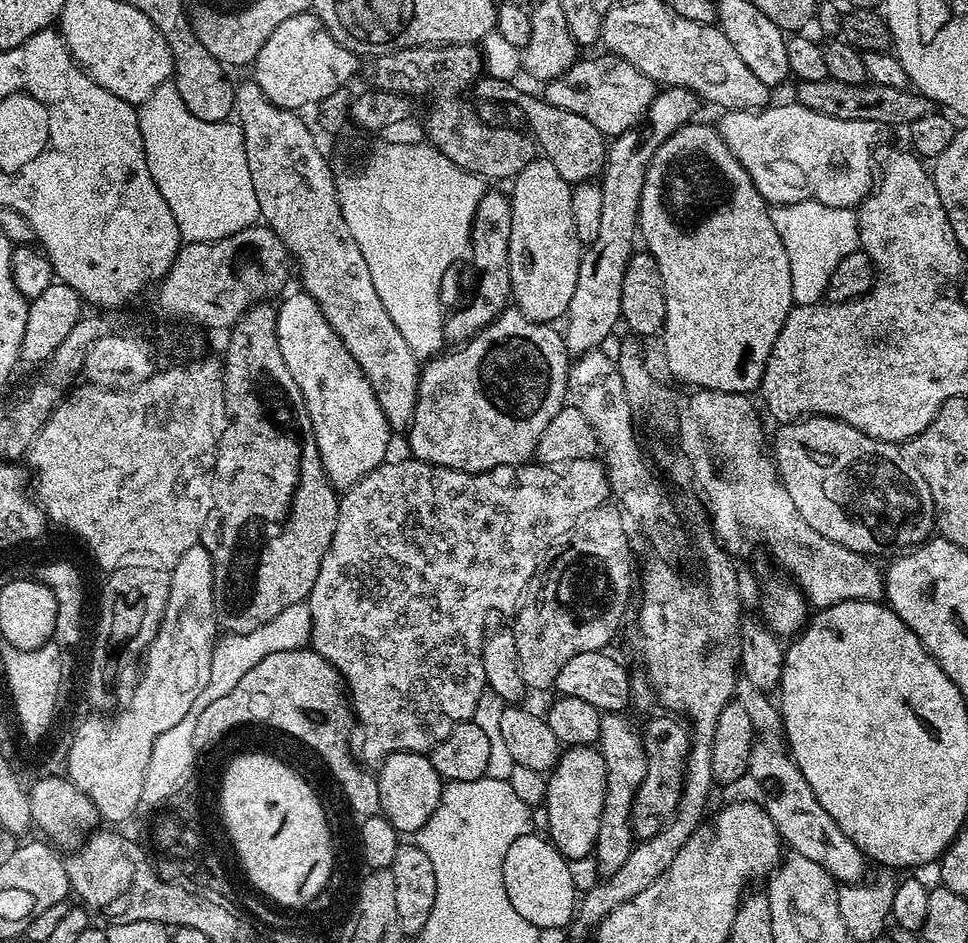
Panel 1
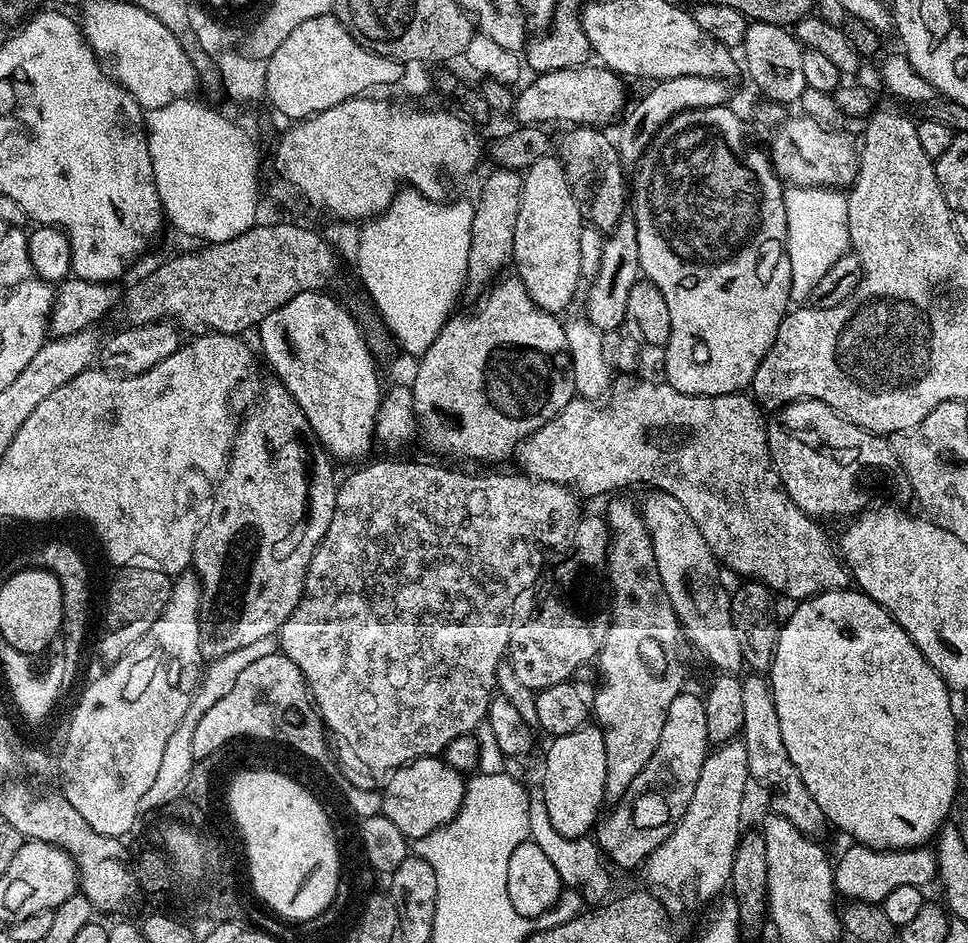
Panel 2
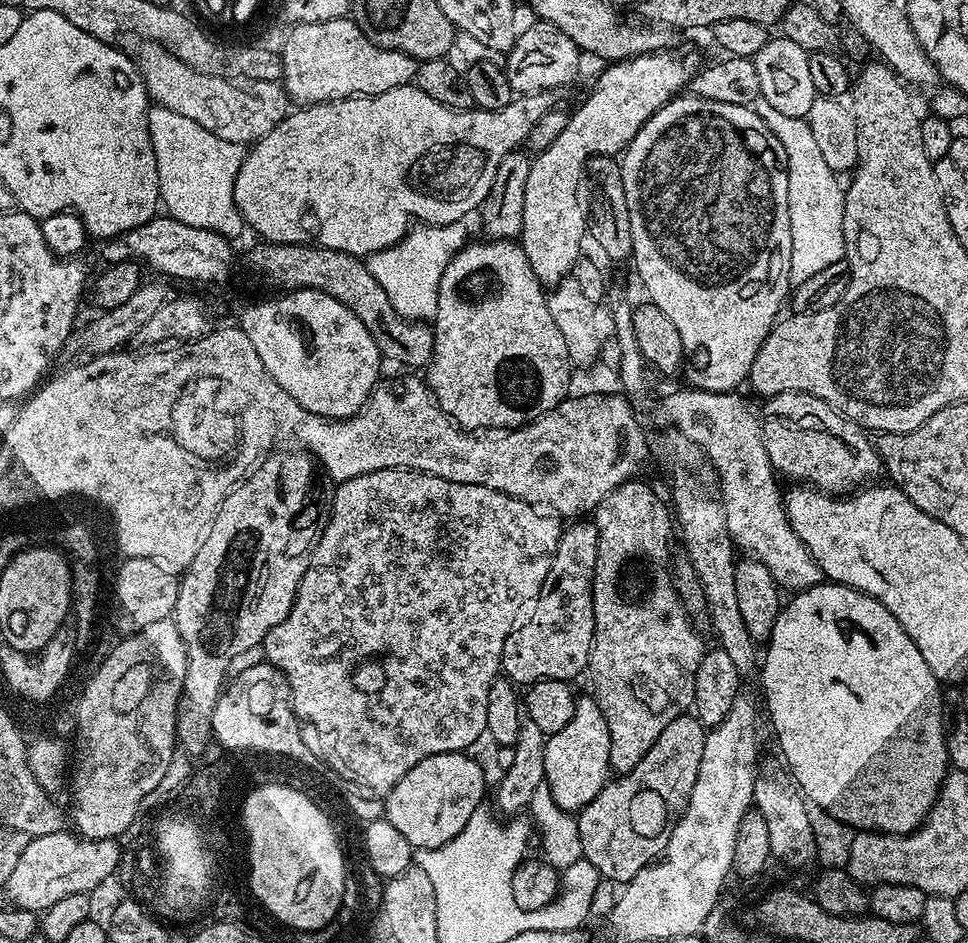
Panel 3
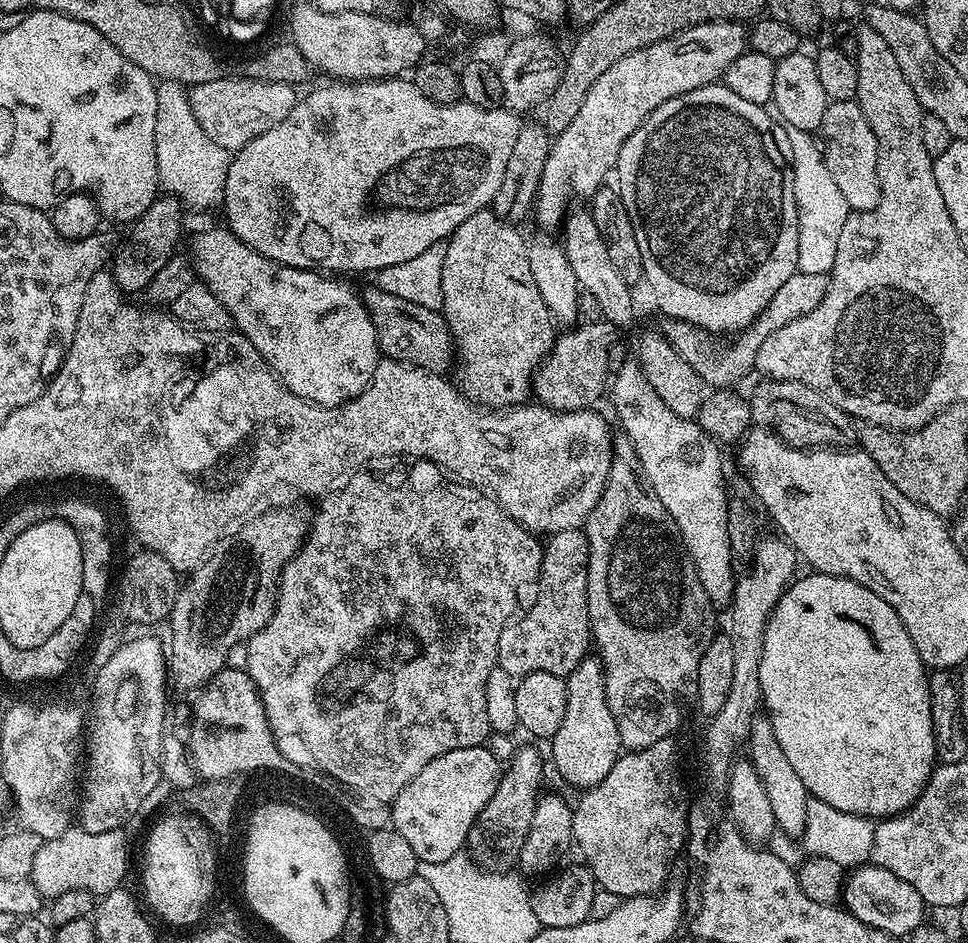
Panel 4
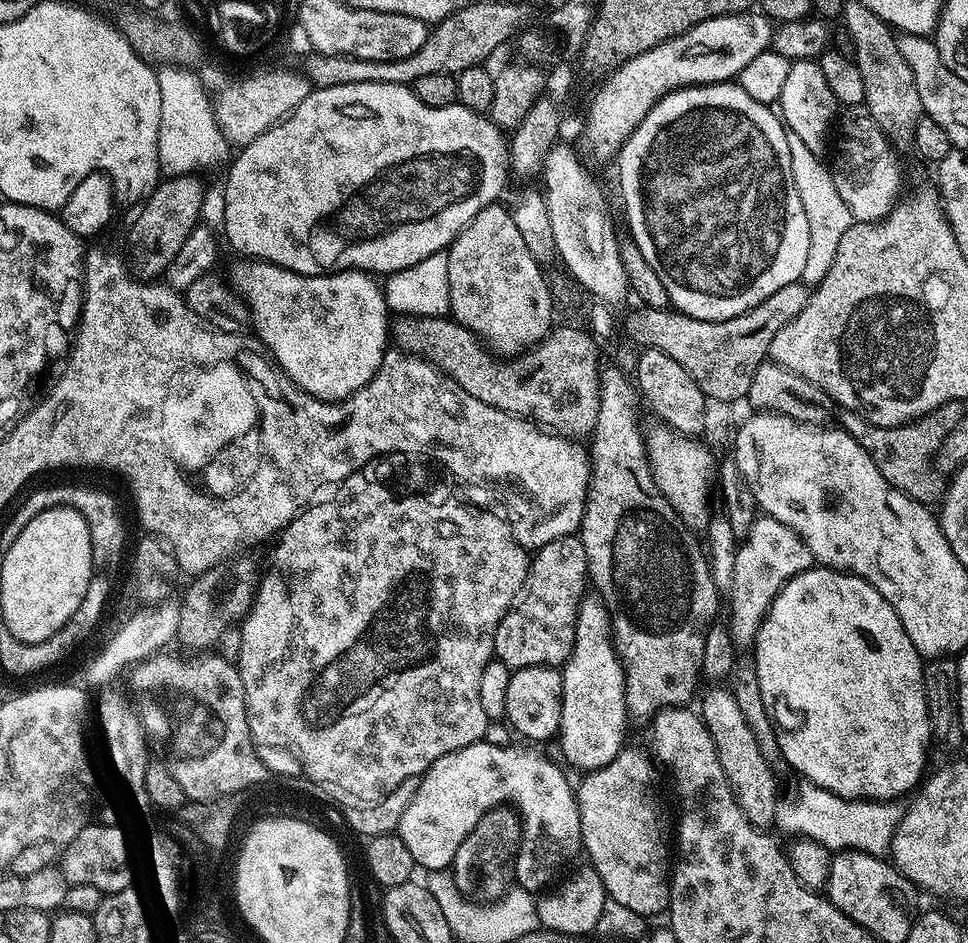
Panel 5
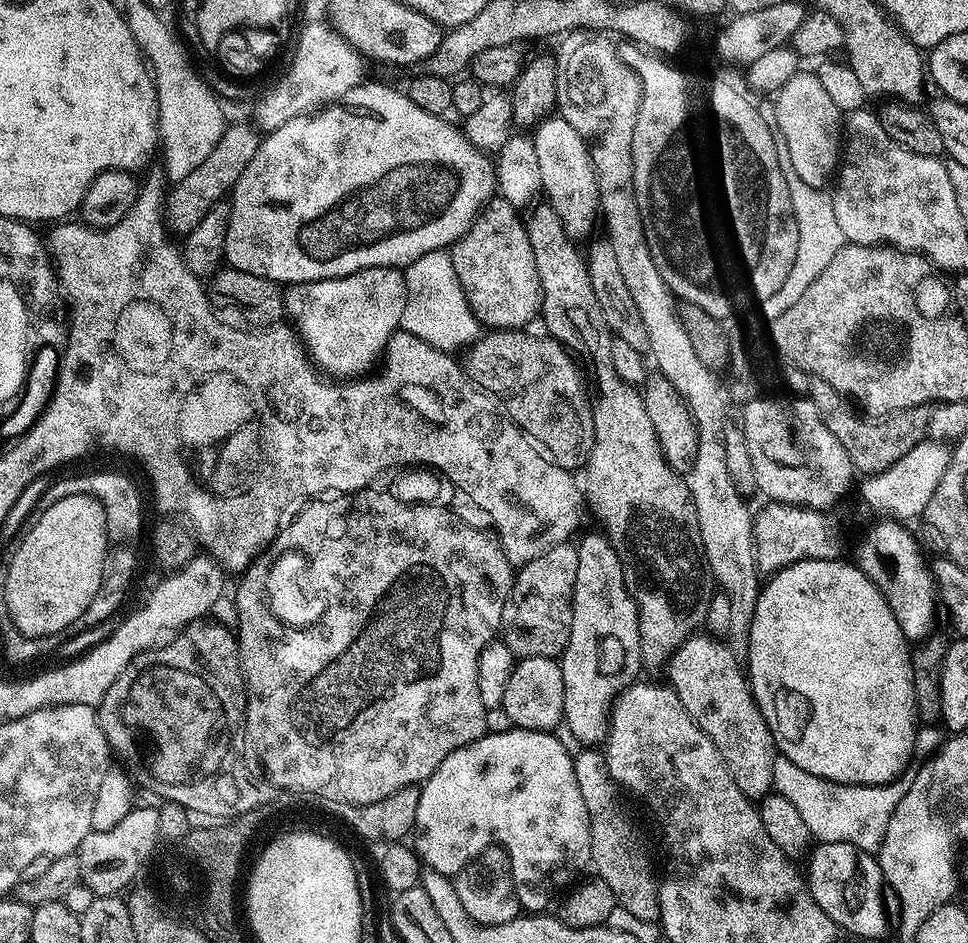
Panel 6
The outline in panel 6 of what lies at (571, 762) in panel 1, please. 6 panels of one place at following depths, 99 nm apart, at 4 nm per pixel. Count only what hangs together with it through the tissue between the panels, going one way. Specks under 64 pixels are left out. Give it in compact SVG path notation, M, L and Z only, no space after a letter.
M599 531L584 536L576 544L578 554L578 578L574 582L572 595L572 625L570 642L564 655L559 657L564 683L564 718L574 739L580 746L600 746L608 739L608 721L612 715L612 706L617 696L631 684L637 683L639 672L642 672L640 659L640 631L636 614L636 604L624 585L622 562L610 546L606 536Z

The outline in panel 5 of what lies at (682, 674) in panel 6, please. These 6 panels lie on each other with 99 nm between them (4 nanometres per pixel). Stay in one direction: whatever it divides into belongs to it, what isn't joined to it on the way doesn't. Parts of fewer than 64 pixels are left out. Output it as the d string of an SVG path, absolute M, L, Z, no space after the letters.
M712 686L708 693L700 700L700 708L698 707L698 715L703 720L706 730L712 736L712 741L716 747L718 754L718 762L722 762L722 770L728 779L730 790L736 799L736 805L742 810L742 814L746 814L746 818L750 818L750 822L756 828L765 830L771 829L776 823L776 801L778 793L776 793L776 776L772 773L769 757L762 754L762 750L758 748L758 738L754 738L754 730L750 730L750 722L746 722L745 715L742 710L738 710L738 702L734 702L734 694L731 687L728 686Z

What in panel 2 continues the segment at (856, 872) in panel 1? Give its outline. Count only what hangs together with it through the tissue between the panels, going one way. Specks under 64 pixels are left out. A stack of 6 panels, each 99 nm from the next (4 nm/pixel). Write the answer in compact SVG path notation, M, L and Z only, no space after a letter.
M748 674L742 680L742 706L744 707L744 727L742 739L746 746L748 775L768 791L772 799L771 811L778 816L785 816L798 830L815 837L816 832L826 828L826 821L818 802L806 790L790 754L786 754L786 742L782 742L782 726L778 726L778 710L772 697L769 681L760 674Z

